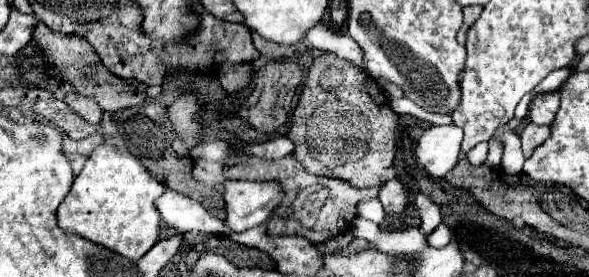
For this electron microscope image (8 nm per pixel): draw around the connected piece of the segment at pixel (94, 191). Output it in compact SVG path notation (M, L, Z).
M103 143L95 147L83 171L75 177L71 191L59 205L59 227L137 261L159 239L161 215L155 209L155 199L163 191L163 185L149 175L135 155L129 151L119 153L117 147Z

